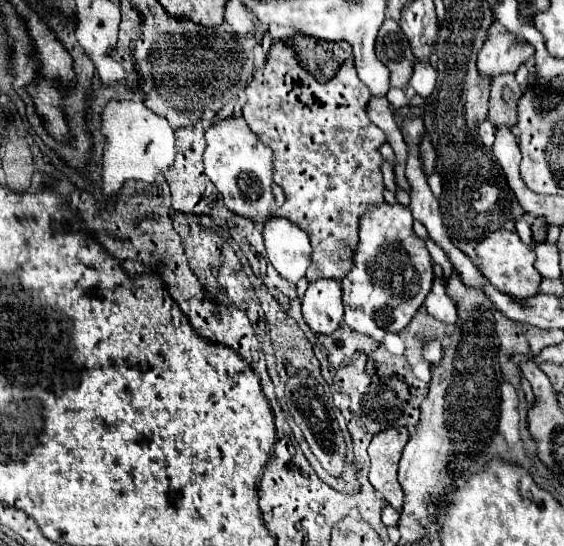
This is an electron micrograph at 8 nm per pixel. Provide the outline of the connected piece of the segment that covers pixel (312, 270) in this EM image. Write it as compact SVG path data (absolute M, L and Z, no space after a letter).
M275 40L273 46L271 46L271 52L267 56L267 64L257 70L247 86L247 104L243 106L243 118L245 122L249 124L251 132L257 134L257 138L267 144L271 150L273 150L273 180L275 184L279 184L283 190L285 190L285 204L281 208L277 208L273 212L273 218L287 218L289 222L293 222L295 226L299 226L303 232L309 234L309 240L311 240L311 248L313 248L313 254L311 254L311 266L309 266L309 272L307 272L307 280L309 282L315 282L319 278L333 278L333 280L343 280L347 276L347 272L351 270L353 266L353 258L355 258L355 250L357 250L357 244L359 244L359 238L357 238L357 232L359 232L359 222L363 216L369 214L371 206L373 204L383 204L383 176L381 176L381 154L379 154L379 146L385 142L385 134L381 128L377 128L365 114L365 104L367 100L371 98L371 92L369 88L365 88L365 84L361 84L361 80L357 78L357 72L355 72L355 66L353 66L353 60L347 60L343 62L343 66L339 68L339 72L325 84L319 84L307 70L303 70L297 60L295 60L295 52L287 46L283 46L281 40Z

